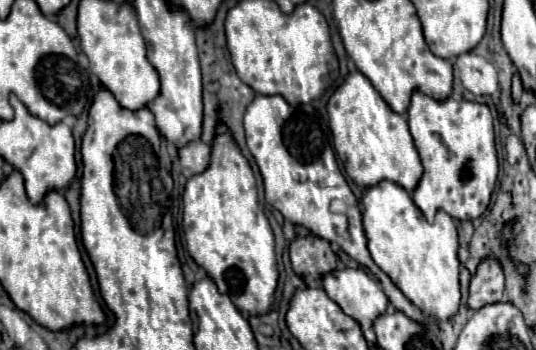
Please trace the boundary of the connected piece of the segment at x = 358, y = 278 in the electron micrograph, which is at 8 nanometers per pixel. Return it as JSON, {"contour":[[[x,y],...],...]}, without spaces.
{"contour":[[[362,269],[332,271],[322,277],[322,287],[362,329],[372,329],[372,323],[388,311],[388,297],[380,283]]]}

